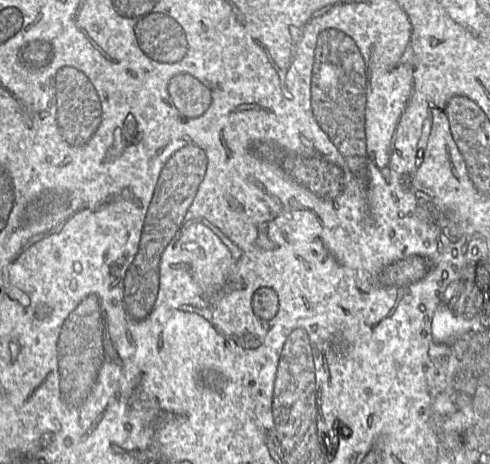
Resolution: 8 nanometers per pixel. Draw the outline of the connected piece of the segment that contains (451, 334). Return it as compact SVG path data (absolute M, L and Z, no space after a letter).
M442 309L431 324L432 337L438 343L453 343L474 328L474 321L457 316L451 310Z

